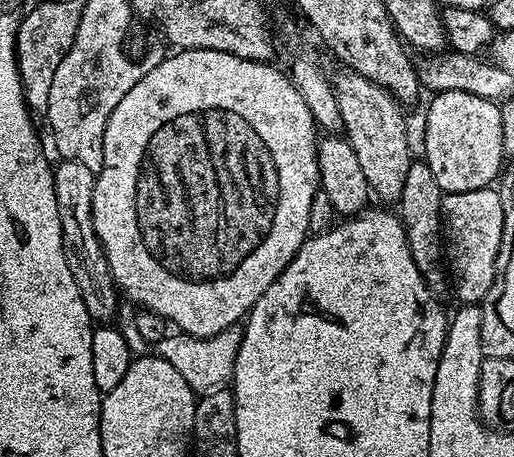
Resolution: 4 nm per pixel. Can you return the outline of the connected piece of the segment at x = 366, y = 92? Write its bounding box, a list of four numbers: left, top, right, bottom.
[333,70,413,202]

